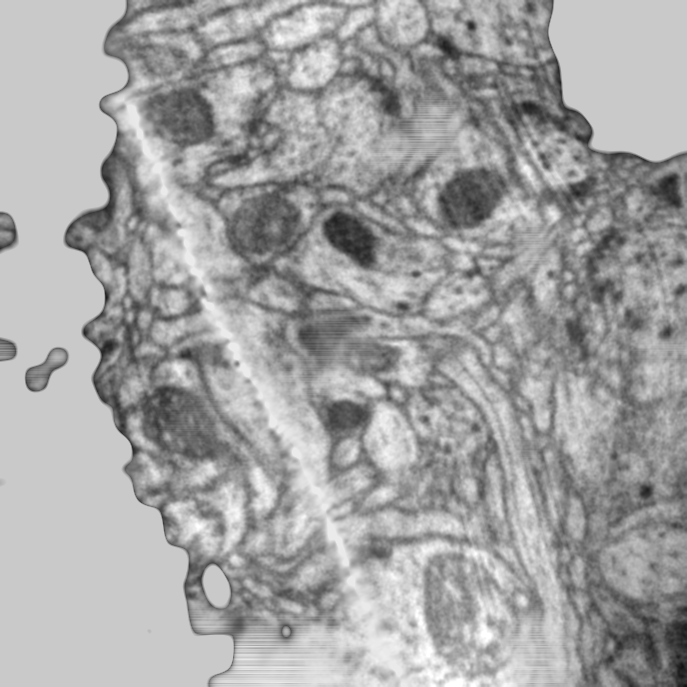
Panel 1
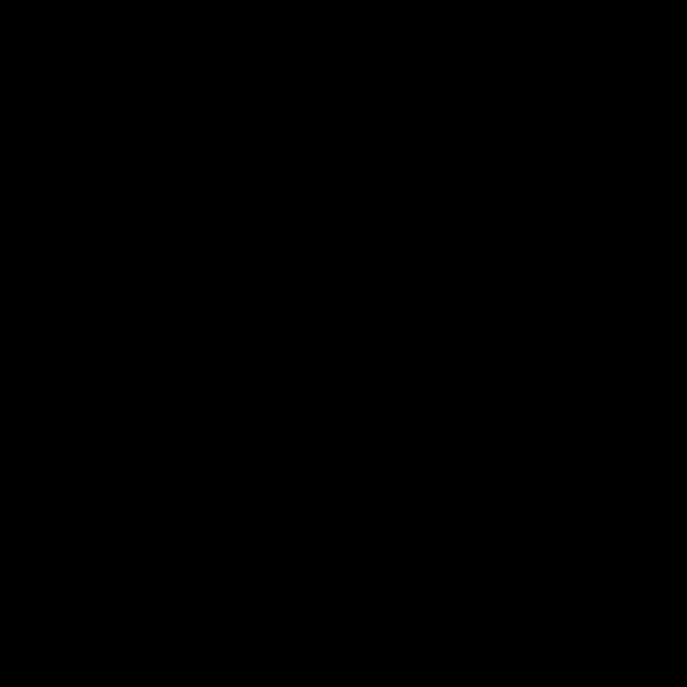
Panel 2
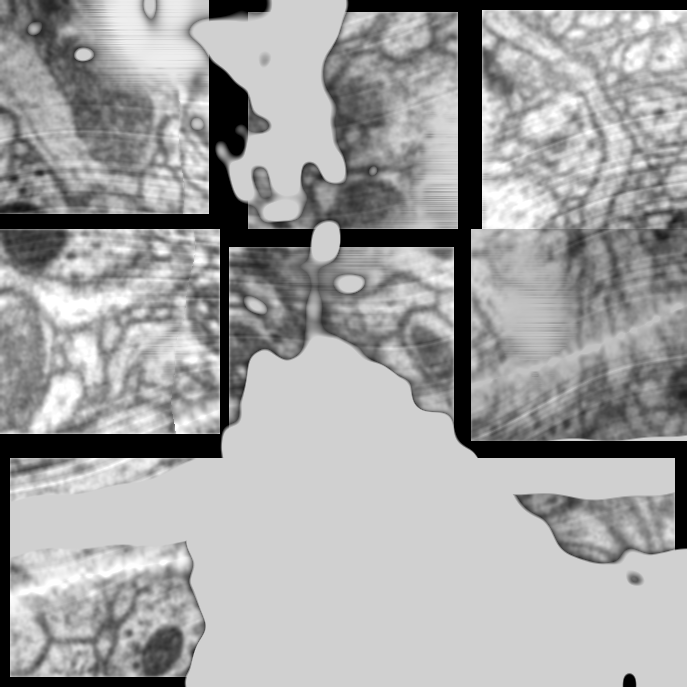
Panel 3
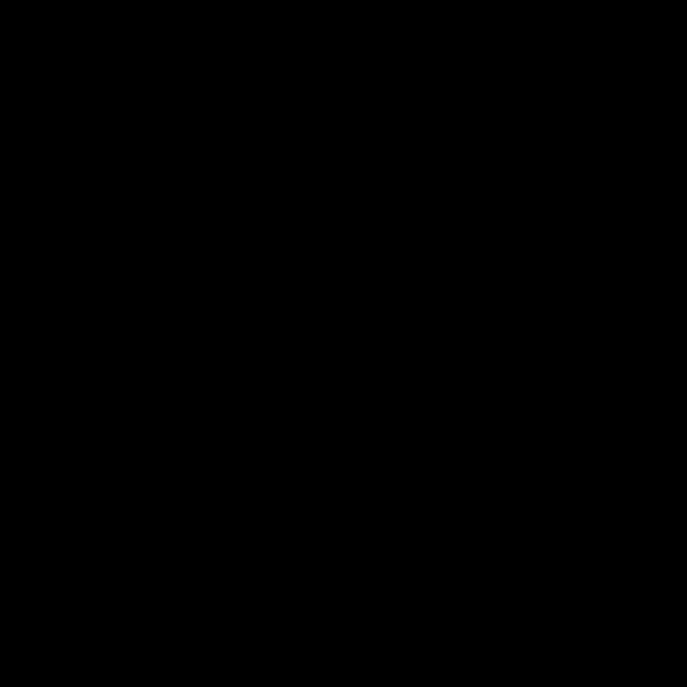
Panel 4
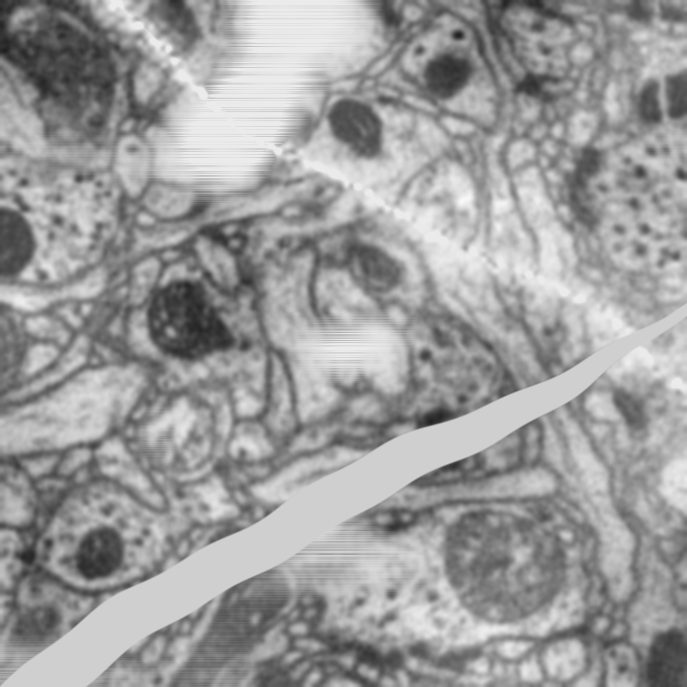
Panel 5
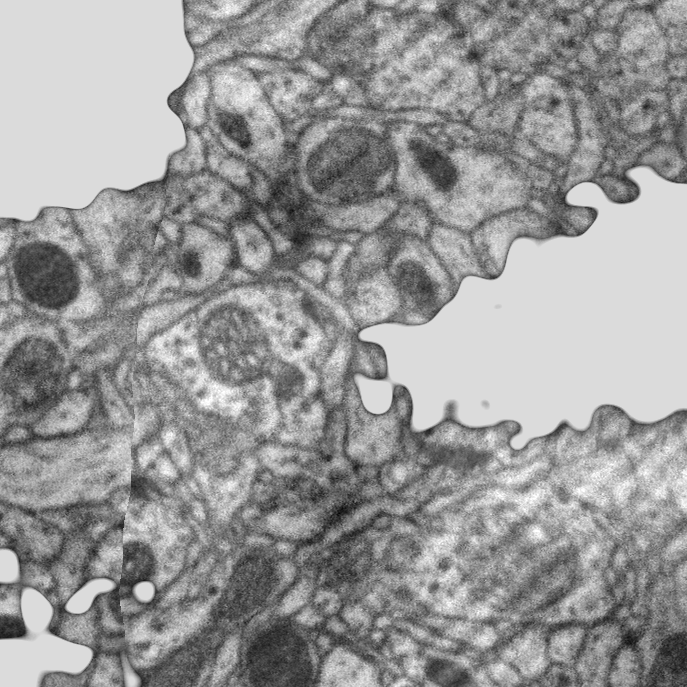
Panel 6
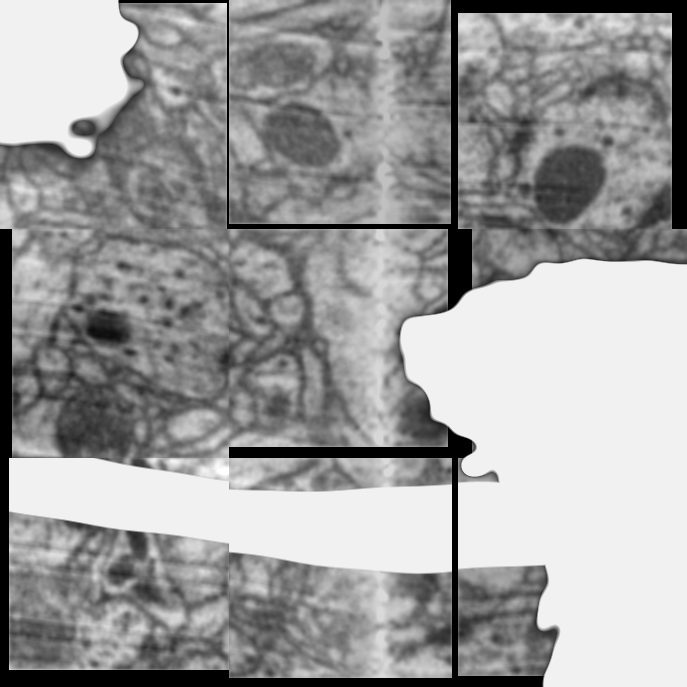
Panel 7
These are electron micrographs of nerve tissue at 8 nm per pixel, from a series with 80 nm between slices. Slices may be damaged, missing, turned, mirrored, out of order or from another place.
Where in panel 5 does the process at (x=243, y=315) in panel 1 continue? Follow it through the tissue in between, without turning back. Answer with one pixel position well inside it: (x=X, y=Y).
(x=283, y=264)

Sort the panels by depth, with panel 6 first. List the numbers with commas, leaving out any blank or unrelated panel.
6, 3, 5, 1, 7

